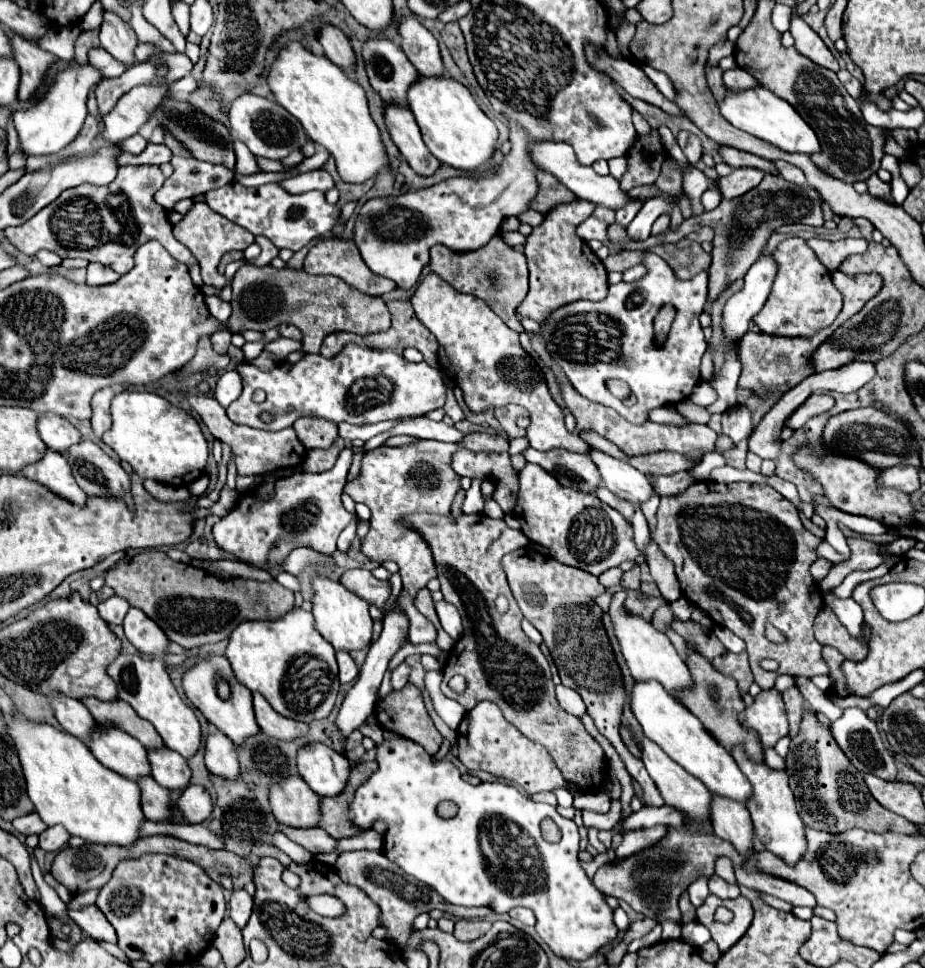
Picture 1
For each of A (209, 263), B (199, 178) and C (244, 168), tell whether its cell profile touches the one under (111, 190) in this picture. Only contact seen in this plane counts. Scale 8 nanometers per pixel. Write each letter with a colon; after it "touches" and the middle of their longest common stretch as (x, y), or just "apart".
A: touches (183, 245)
B: touches (158, 202)
C: apart

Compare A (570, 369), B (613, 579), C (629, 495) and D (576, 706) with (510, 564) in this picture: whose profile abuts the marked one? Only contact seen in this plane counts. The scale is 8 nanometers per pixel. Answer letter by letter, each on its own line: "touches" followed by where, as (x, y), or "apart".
A: apart
B: touches (600, 583)
C: apart
D: touches (578, 694)

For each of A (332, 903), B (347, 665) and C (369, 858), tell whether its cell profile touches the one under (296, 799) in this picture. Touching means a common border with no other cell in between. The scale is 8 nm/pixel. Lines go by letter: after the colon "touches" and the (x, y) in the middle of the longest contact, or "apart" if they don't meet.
A: apart
B: apart
C: apart

